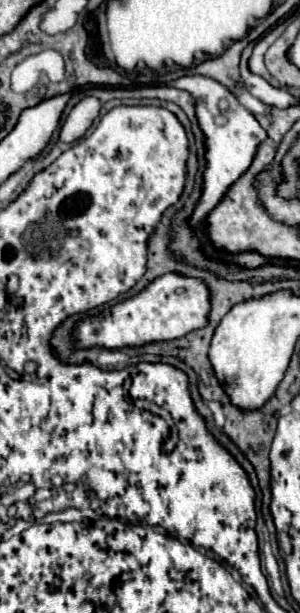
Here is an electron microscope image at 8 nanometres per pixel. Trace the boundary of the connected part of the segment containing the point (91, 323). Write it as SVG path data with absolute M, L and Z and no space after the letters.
M164 274L150 282L142 292L126 298L94 316L86 316L74 326L74 346L122 350L128 346L144 346L160 340L174 340L192 330L206 326L210 312L210 296L202 280L184 278L178 274Z

